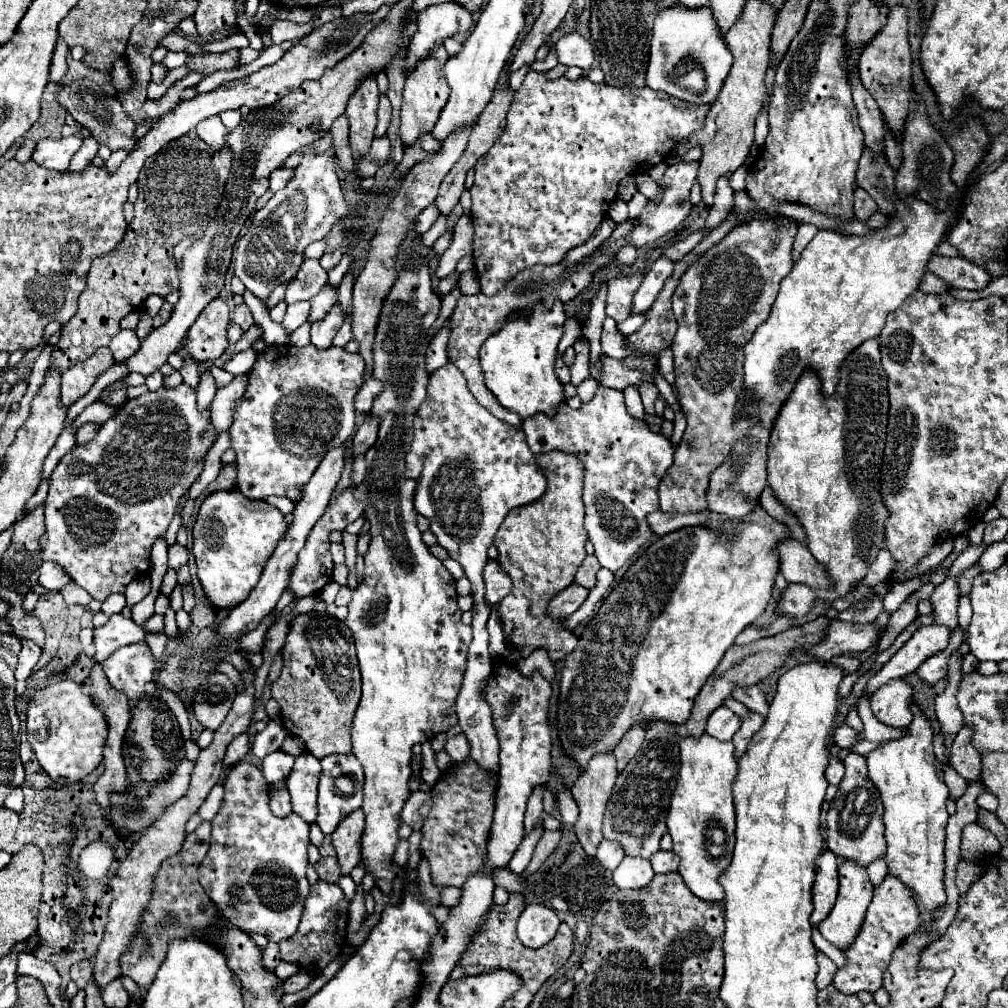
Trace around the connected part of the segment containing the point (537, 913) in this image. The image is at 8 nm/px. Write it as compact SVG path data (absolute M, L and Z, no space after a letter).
M526 905L518 919L518 939L526 947L546 945L560 925L558 915L548 905Z

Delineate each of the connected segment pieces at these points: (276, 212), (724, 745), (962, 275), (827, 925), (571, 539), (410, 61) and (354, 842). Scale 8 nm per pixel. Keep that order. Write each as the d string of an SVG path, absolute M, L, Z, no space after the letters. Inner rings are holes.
M314 121L308 129L316 133L316 139L314 143L306 145L298 167L294 167L292 179L284 189L272 195L266 207L262 207L248 219L248 225L244 225L244 229L240 231L234 247L234 273L246 285L246 289L250 289L262 303L266 303L278 283L296 275L298 267L302 265L304 249L310 243L324 239L324 235L334 227L340 217L352 213L344 201L336 175L334 149L330 147L322 153L316 153L314 147L318 141L324 139L326 131L320 131L320 121Z
M708 733L700 737L682 737L680 743L680 775L670 801L666 825L672 835L672 851L680 857L678 873L684 877L686 885L694 895L716 901L724 897L724 891L718 885L718 875L728 867L734 849L734 797L732 797L732 781L736 777L738 759L734 755L732 741L718 741ZM718 845L724 847L720 857L710 855L708 847Z
M932 255L928 261L928 271L940 277L942 281L946 281L948 285L960 287L960 289L980 291L992 281L990 275L982 267L972 265L970 261L964 261L960 257L948 259L940 255Z
M842 861L842 865L838 867L838 875L840 875L840 891L838 891L838 901L836 905L832 907L832 911L828 913L828 917L818 925L818 931L822 933L824 939L828 939L832 945L836 945L838 949L846 949L856 933L860 931L860 925L864 921L864 913L870 905L870 899L872 899L872 883L868 879L868 873L866 873L866 867L858 865L856 861Z
M560 451L536 455L536 463L542 463L544 477L548 479L546 493L530 505L512 509L494 539L498 561L514 583L508 597L498 605L498 615L504 623L506 643L522 647L522 657L544 647L550 651L552 661L560 661L566 653L576 649L578 639L564 631L560 621L548 617L544 609L558 591L574 583L574 575L586 557L584 543L588 535L584 529L582 503L584 465L580 465L576 457Z
M446 1L424 9L416 23L418 31L408 49L404 71L410 71L422 57L426 57L436 41L444 41L456 33L466 33L474 23L474 13L464 9L458 1Z
M356 809L346 815L332 833L332 845L342 865L342 875L348 875L360 861L360 835L364 831L364 811Z

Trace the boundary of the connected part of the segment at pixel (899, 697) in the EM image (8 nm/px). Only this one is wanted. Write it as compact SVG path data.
M896 677L874 691L870 707L882 723L892 727L904 727L908 725L908 721L912 721L912 713L908 713L910 699L912 699L910 683L902 677Z

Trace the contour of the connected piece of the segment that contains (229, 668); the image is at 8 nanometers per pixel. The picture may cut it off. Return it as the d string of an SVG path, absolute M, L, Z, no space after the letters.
M221 661L216 665L216 672L225 673L226 675L228 675L228 677L237 689L240 687L239 672L232 664L225 661Z

